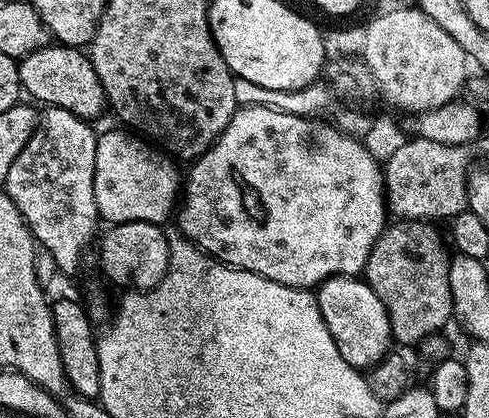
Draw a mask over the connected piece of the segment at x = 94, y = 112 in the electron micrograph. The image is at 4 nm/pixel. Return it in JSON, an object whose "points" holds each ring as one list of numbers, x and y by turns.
{"points":[[50,43,20,58,19,79,22,90,28,96,30,93,34,102,42,101,42,106,71,111,71,115,76,117,94,119,107,105,99,75,95,75,88,52,71,45]]}

